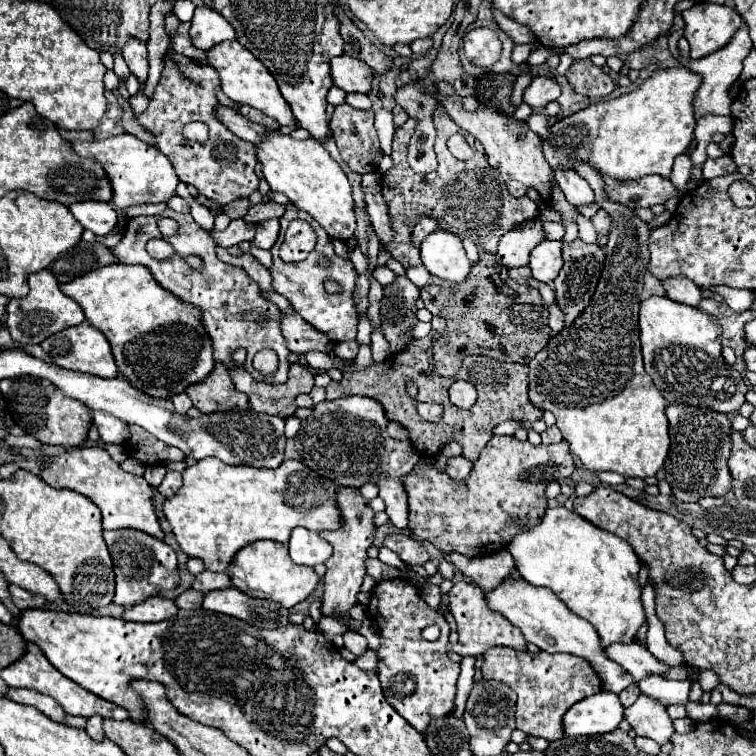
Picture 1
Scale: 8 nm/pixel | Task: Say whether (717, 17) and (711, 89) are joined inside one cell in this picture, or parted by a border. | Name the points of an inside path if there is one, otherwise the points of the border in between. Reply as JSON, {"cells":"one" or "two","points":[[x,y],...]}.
{"cells":"two","points":[[689,57],[699,60],[717,52],[728,44],[730,38],[734,37],[734,34],[743,23]]}

